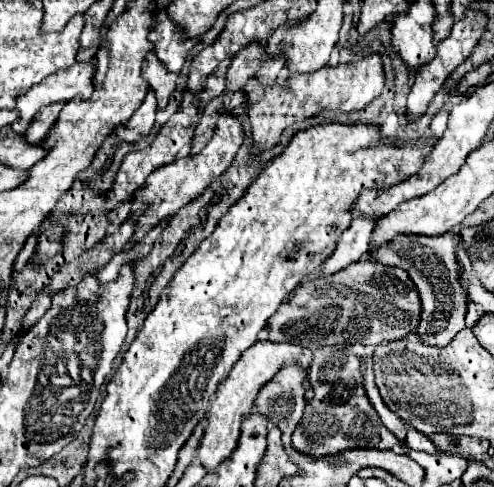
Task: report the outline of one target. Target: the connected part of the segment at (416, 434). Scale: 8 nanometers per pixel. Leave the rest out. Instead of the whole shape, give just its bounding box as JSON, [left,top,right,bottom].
[406,429,434,453]

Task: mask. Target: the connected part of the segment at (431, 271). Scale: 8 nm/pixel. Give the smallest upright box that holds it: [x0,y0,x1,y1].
[406,233,468,347]

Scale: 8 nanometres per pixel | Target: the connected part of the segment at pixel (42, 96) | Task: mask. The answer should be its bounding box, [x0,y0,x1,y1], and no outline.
[12,63,96,131]

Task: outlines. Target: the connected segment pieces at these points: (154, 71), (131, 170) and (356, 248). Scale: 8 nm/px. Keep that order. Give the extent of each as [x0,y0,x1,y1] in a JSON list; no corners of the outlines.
[[142,53,178,109],[106,127,194,211],[318,219,374,277]]

